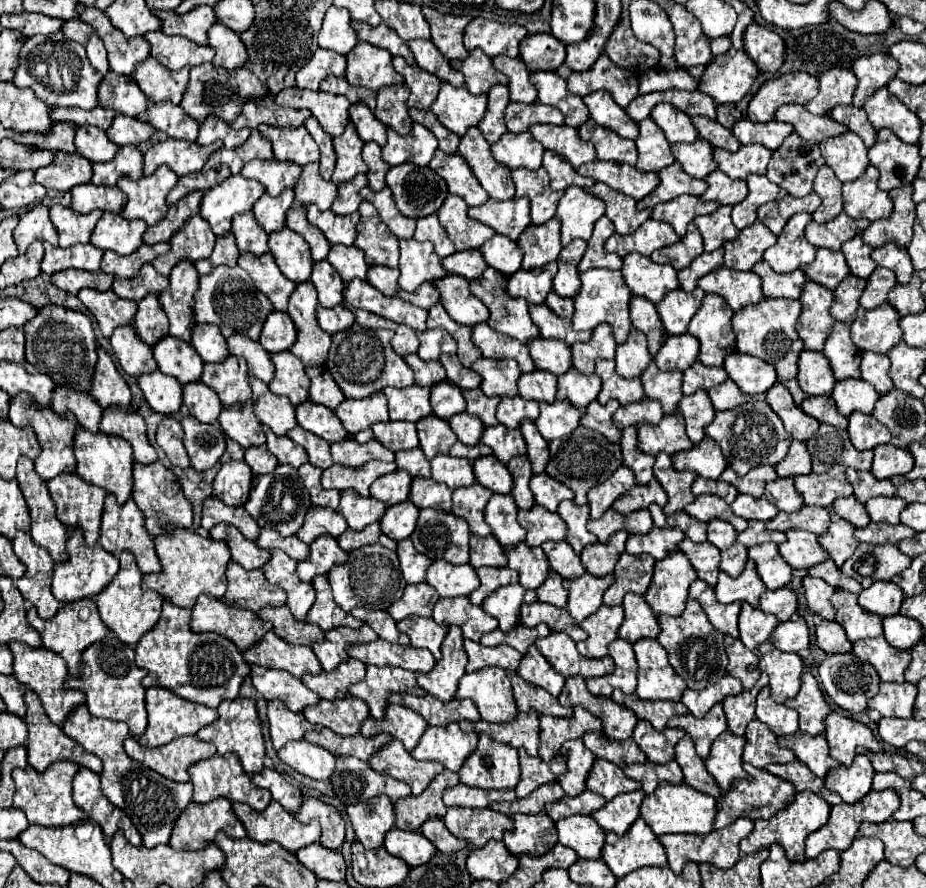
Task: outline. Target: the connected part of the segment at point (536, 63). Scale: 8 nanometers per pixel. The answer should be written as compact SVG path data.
M528 35L520 43L520 55L528 71L556 71L566 57L566 45L552 35Z

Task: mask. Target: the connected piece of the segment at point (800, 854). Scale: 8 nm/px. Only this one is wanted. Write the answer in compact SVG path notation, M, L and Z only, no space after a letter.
M798 791L796 797L792 799L792 803L788 803L780 813L772 815L770 819L754 821L752 833L744 841L740 841L740 851L756 853L756 849L770 847L772 843L780 843L790 861L806 861L804 841L812 831L820 829L820 825L824 825L828 821L828 817L830 817L830 805L822 797L816 797L816 793L810 793L810 791Z

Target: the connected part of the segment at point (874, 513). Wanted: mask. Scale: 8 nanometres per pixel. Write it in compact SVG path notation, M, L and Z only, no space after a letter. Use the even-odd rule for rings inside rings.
M876 497L876 499L870 499L866 503L866 509L868 509L868 515L874 523L890 523L890 525L896 525L900 523L900 513L902 509L906 507L908 503L906 501L900 501L900 497Z

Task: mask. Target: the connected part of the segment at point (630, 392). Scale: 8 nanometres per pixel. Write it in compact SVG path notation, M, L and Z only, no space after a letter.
M596 359L596 375L602 379L602 391L598 395L598 401L602 405L608 403L610 399L618 399L620 405L628 405L644 397L642 381L636 377L634 379L618 377L618 373L614 371L614 361Z

